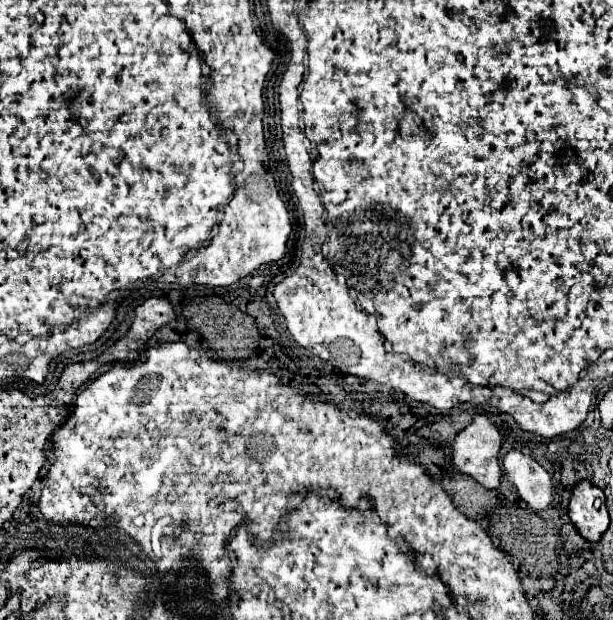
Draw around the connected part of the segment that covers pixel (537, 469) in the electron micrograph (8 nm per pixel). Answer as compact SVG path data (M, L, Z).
M514 449L502 459L506 477L516 487L518 495L536 511L544 511L552 503L554 485L544 467L540 467L530 455Z

